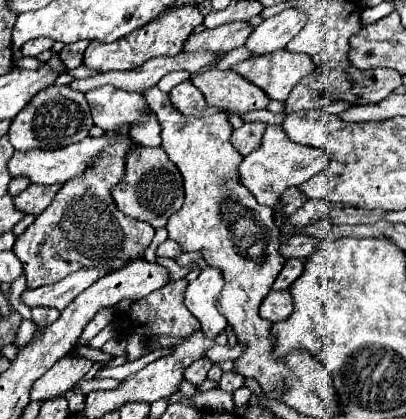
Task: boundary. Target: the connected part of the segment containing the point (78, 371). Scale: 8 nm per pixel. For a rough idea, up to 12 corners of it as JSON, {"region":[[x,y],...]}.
{"region":[[70,353],[30,391],[30,399],[64,393],[90,371],[92,361]]}

